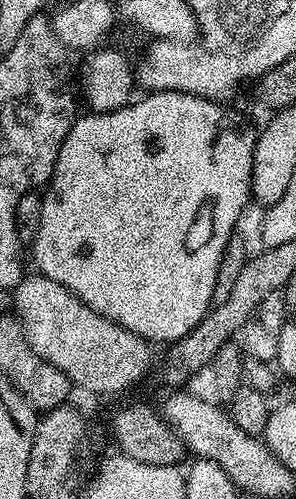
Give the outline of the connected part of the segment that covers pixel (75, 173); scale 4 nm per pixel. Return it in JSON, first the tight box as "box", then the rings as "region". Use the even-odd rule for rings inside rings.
{"box":[33,92,257,342],"region":[[[152,92],[143,94],[140,100],[132,99],[123,108],[112,112],[92,111],[89,116],[80,115],[69,134],[65,134],[65,142],[61,142],[53,174],[42,193],[41,230],[37,230],[33,245],[35,264],[39,267],[36,269],[42,275],[53,278],[53,282],[65,286],[65,290],[72,292],[97,314],[109,318],[114,324],[120,324],[122,328],[137,334],[145,341],[174,342],[189,334],[196,321],[202,319],[211,308],[213,282],[217,282],[217,266],[221,262],[221,254],[236,231],[235,223],[238,222],[243,207],[246,206],[247,200],[249,204],[252,199],[251,175],[257,132],[256,129],[251,129],[251,124],[245,117],[238,116],[233,109],[227,107],[231,106],[224,106],[188,92]]]}

